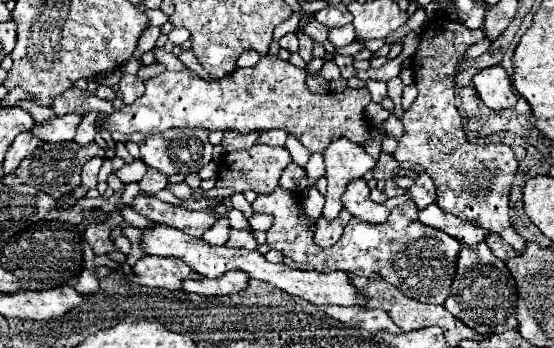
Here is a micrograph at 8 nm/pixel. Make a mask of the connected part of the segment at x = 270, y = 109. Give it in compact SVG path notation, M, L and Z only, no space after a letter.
M266 55L260 59L260 63L252 69L236 69L232 75L226 75L218 81L204 81L192 71L184 73L170 73L162 71L158 77L146 79L146 91L138 99L138 103L124 105L122 109L112 111L102 119L98 129L106 129L110 133L144 133L144 135L154 135L154 133L164 133L172 127L202 127L208 131L260 131L260 129L284 129L290 135L298 137L300 143L310 151L310 153L324 153L328 143L340 137L350 139L352 143L364 145L370 137L372 125L364 115L364 107L370 103L370 93L368 89L346 89L342 93L326 93L326 95L316 95L306 89L306 71L300 67L294 67L290 61L282 61L280 57Z

